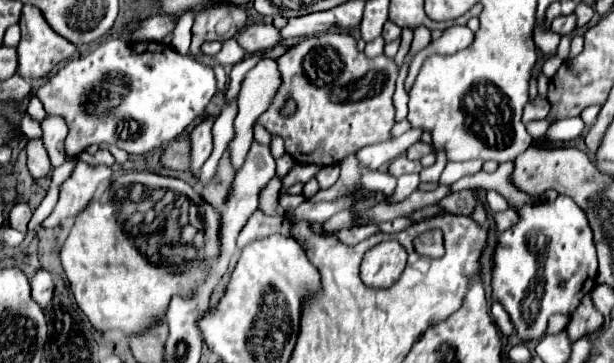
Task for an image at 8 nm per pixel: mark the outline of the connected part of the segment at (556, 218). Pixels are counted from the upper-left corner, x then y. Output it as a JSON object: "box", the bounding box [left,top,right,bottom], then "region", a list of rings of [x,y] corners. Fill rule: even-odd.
{"box":[491,196,597,340],"region":[[[557,196],[555,202],[527,202],[515,208],[515,212],[519,214],[519,222],[497,236],[497,246],[493,252],[491,288],[493,298],[497,298],[511,316],[517,338],[539,340],[545,336],[547,320],[551,314],[573,314],[586,293],[595,286],[597,254],[587,216],[571,198]]]}

